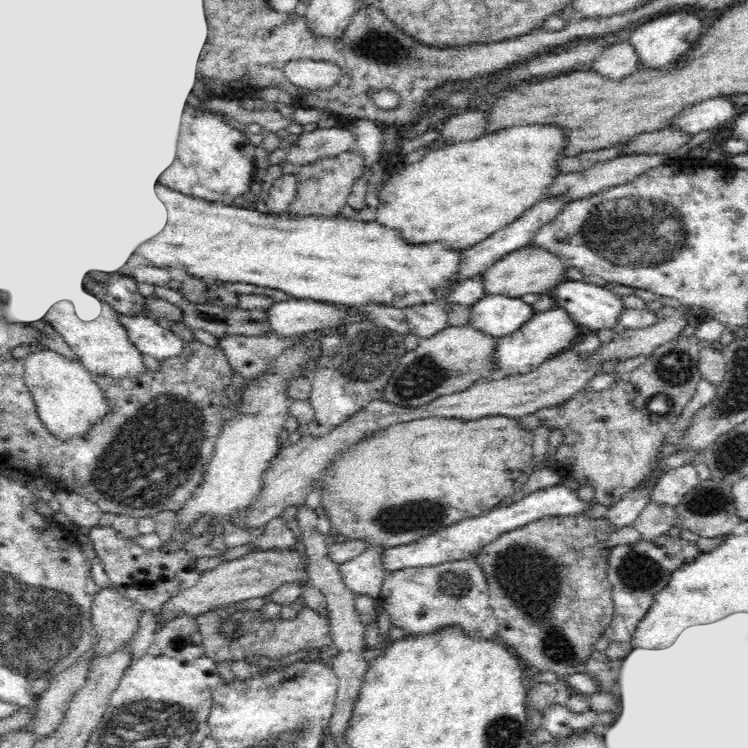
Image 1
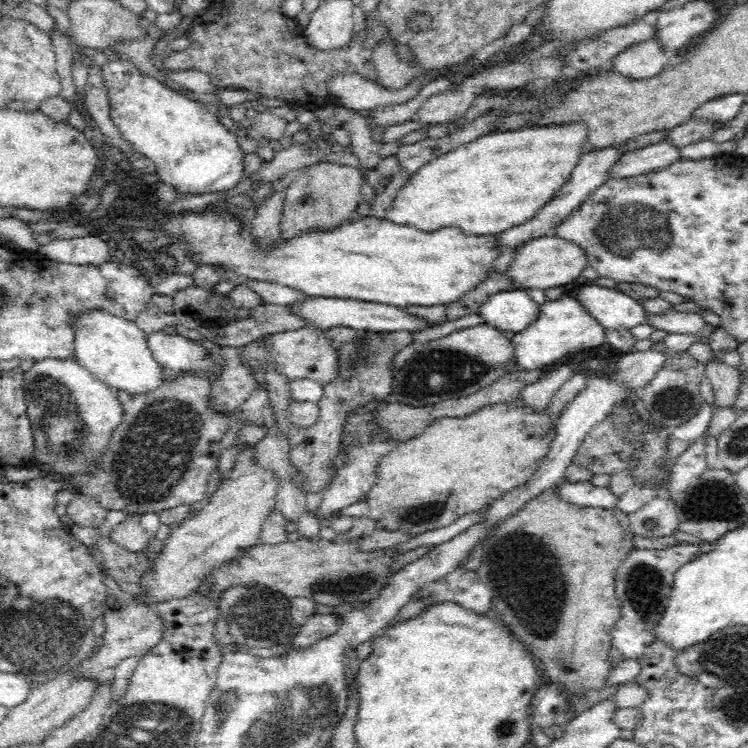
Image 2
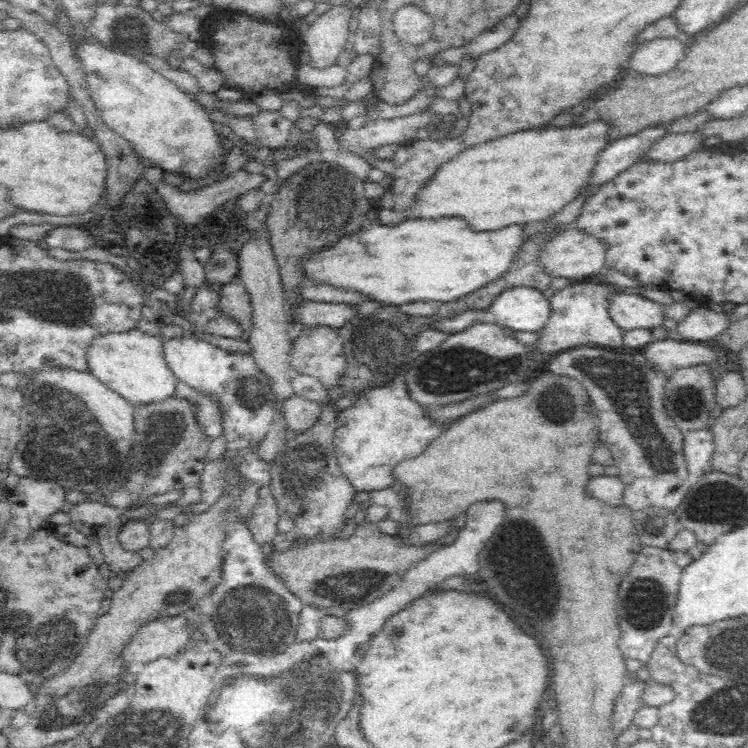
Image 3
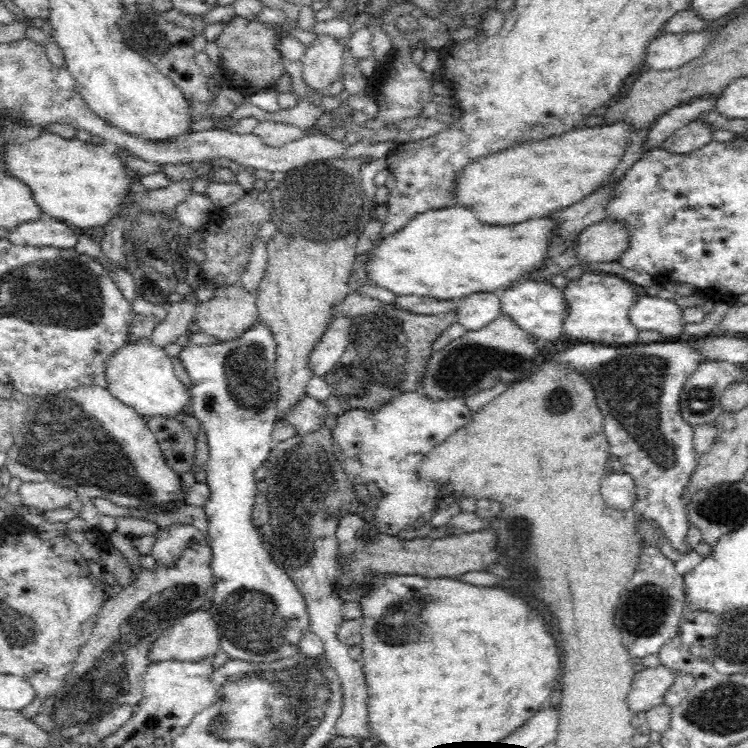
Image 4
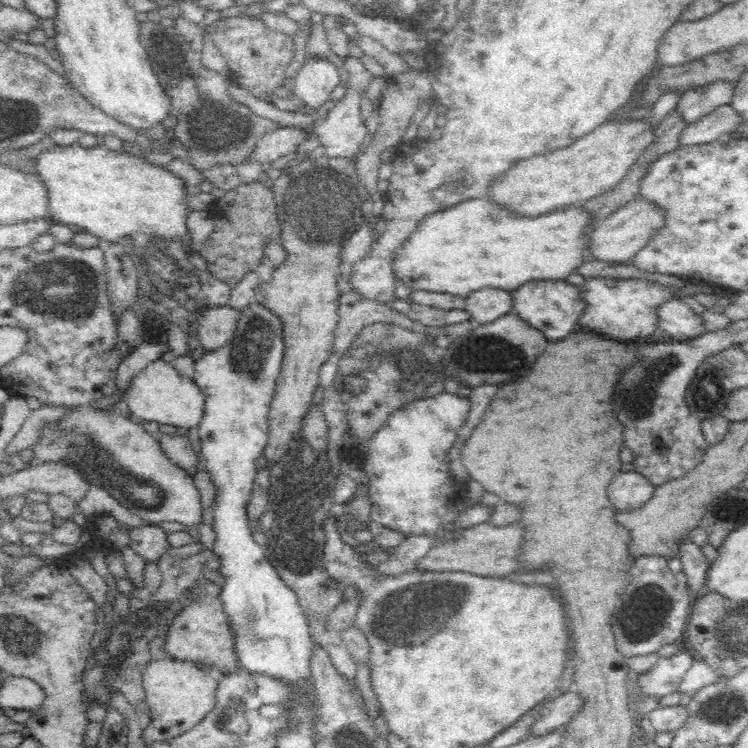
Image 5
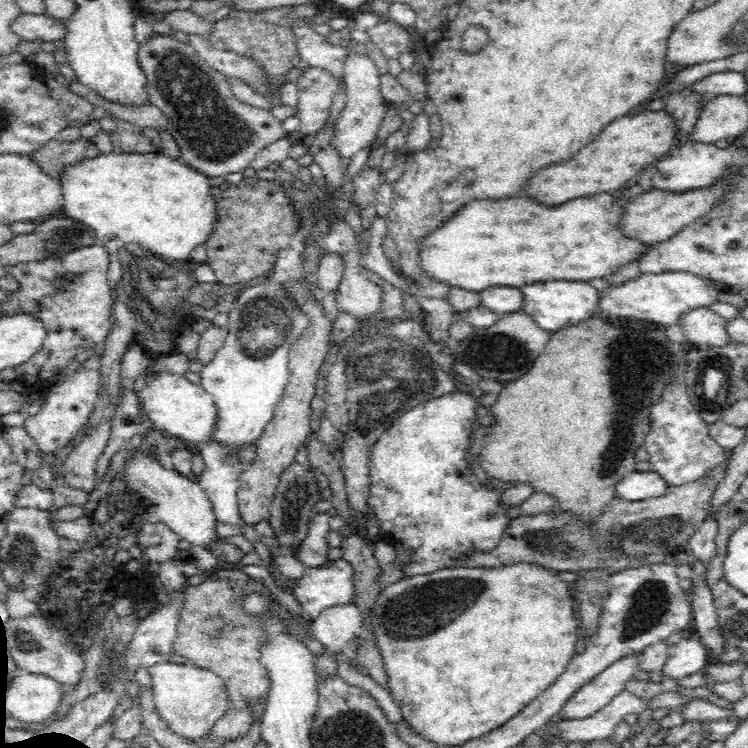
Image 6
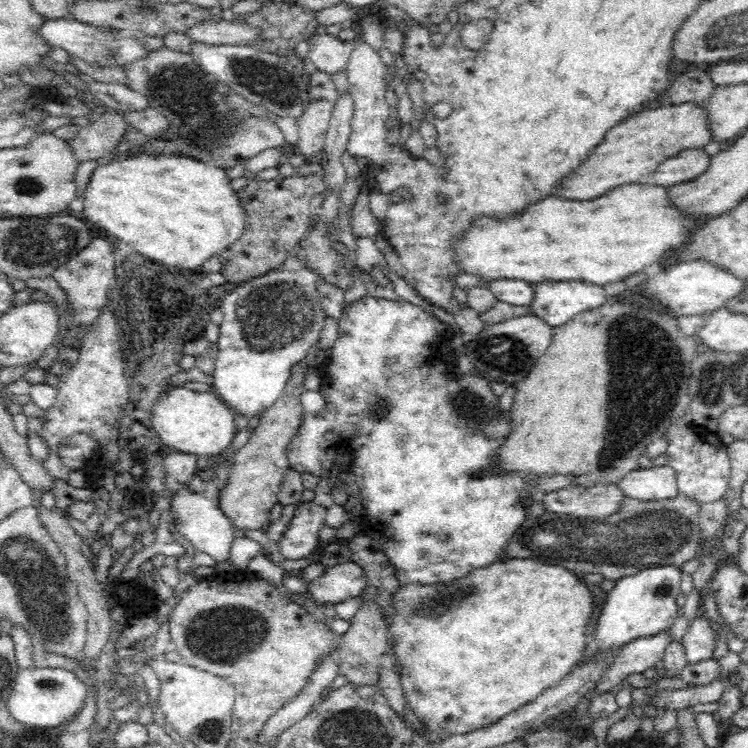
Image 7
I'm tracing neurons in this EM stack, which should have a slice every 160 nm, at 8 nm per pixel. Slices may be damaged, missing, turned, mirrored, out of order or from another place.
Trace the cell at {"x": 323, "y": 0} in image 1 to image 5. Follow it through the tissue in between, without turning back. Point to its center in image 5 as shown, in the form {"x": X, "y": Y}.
{"x": 318, "y": 78}

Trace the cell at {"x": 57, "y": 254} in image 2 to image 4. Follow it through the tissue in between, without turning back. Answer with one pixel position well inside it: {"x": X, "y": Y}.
{"x": 46, "y": 231}

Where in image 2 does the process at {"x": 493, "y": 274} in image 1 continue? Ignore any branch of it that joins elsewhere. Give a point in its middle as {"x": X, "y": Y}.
{"x": 548, "y": 262}

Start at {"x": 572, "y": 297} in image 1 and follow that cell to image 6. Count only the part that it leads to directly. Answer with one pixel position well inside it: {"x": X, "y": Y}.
{"x": 703, "y": 329}

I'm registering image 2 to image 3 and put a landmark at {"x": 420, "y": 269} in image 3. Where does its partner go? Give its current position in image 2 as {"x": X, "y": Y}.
{"x": 420, "y": 269}

